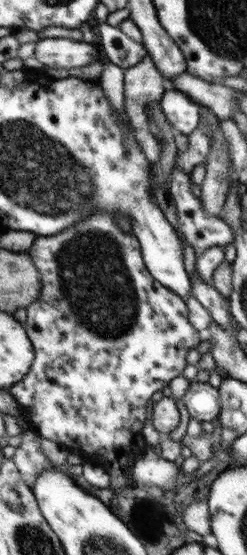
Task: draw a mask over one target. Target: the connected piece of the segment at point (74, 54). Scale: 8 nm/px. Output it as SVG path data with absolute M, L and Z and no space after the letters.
M40 38L35 43L33 56L45 69L70 70L102 60L102 52L97 44L68 38Z

